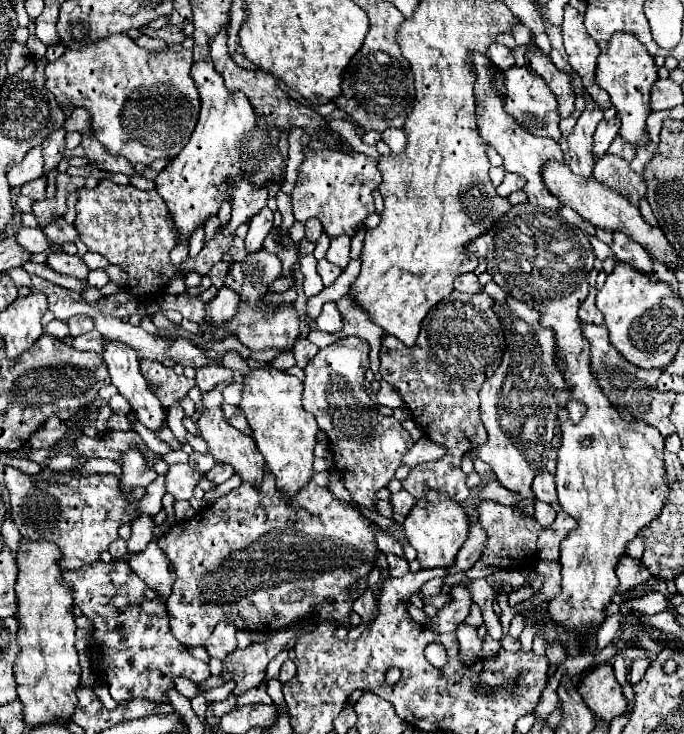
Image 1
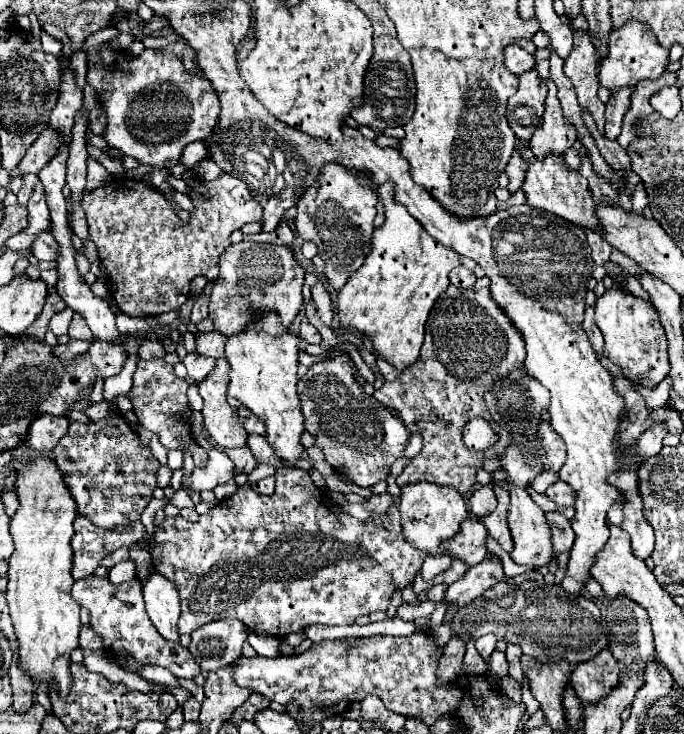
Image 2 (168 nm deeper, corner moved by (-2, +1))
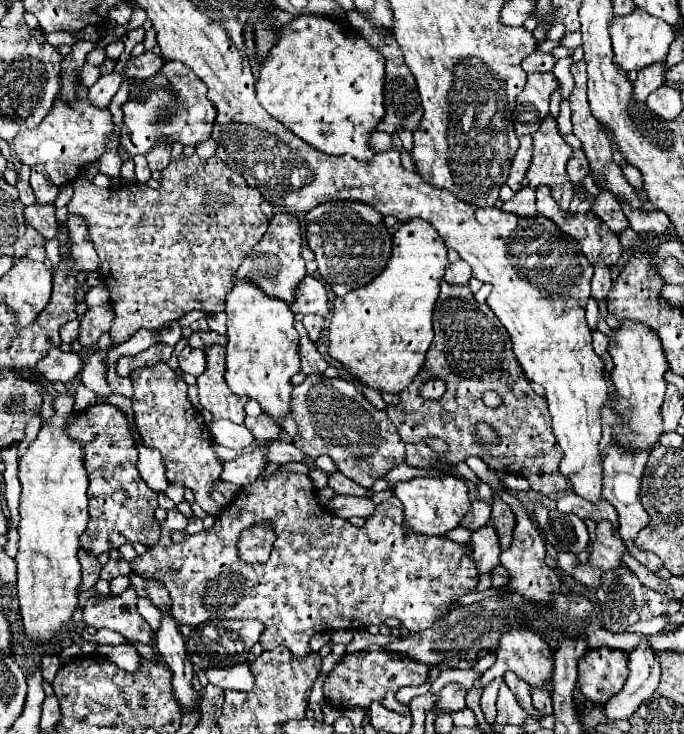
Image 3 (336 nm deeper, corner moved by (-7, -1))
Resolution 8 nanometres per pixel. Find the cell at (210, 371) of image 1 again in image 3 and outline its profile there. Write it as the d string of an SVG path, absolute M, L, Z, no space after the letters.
M184 347L182 353L178 355L178 365L184 373L190 373L190 375L200 375L204 373L204 367L206 367L206 355L202 349L194 349L194 347Z

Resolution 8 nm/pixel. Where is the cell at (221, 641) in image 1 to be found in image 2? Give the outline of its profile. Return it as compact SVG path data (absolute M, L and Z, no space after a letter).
M213 621L191 633L189 651L203 671L217 671L241 657L241 647L247 635L249 629L241 621Z

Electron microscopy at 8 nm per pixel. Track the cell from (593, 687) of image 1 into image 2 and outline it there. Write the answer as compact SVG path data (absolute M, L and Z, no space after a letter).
M603 649L587 663L579 663L571 673L571 687L583 703L605 699L619 685L619 661L609 649Z

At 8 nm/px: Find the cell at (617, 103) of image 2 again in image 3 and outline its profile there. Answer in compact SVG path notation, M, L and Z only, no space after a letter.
M652 63L644 67L644 71L638 71L638 77L634 81L634 97L638 101L646 101L652 91L664 85L664 75L668 69L668 63Z

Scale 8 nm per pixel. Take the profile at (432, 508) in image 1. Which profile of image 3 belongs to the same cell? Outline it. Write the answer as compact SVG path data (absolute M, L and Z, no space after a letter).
M438 475L438 477L414 477L406 483L396 483L394 495L404 505L404 523L416 533L442 535L458 527L460 519L470 511L468 485L460 475Z

